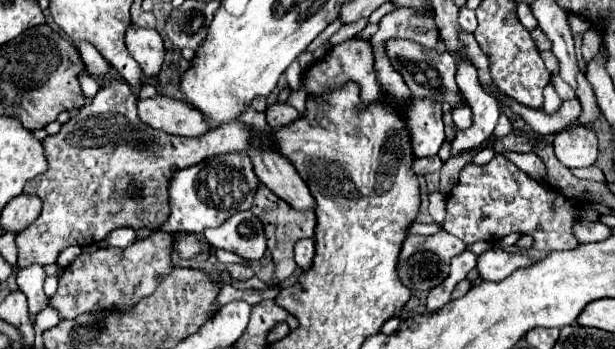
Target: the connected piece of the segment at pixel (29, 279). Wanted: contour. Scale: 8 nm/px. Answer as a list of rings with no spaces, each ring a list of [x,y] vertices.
[[[32,265],[26,269],[20,269],[16,273],[16,281],[18,288],[28,297],[28,305],[30,305],[30,319],[34,319],[40,311],[44,311],[48,307],[48,297],[44,295],[44,269],[40,265]]]

